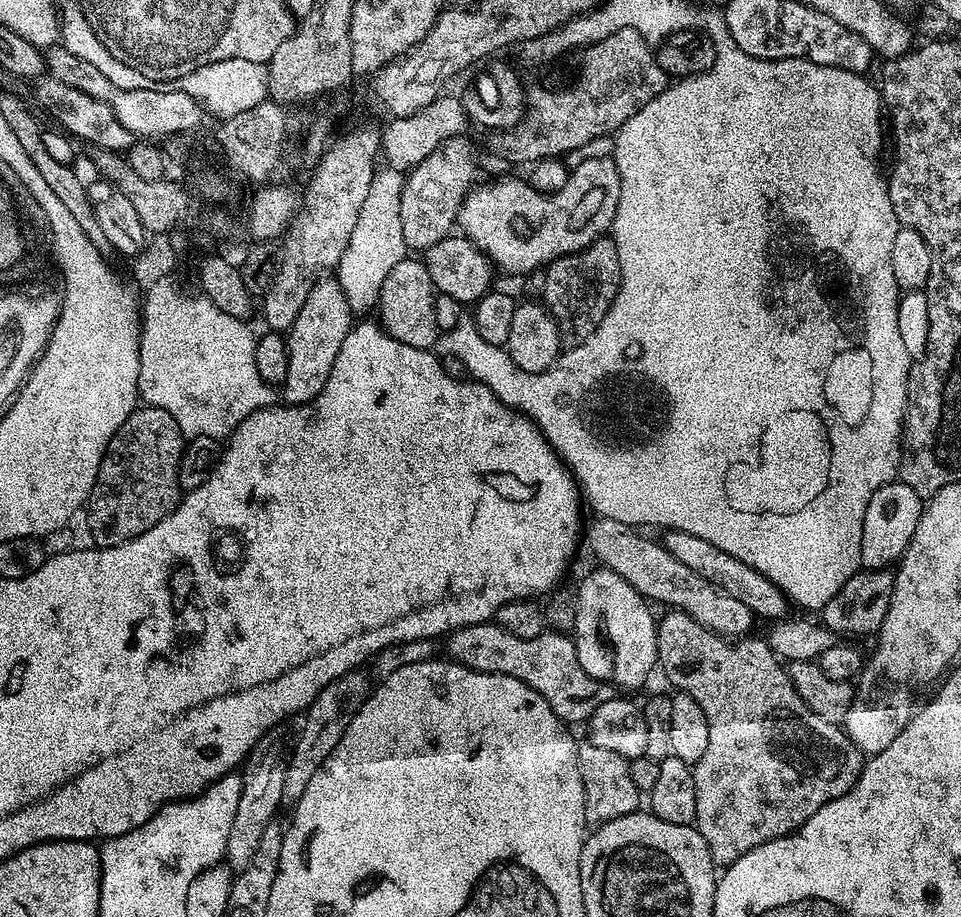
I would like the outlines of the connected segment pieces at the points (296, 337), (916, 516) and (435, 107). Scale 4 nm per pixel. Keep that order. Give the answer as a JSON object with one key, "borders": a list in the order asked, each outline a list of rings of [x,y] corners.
{"borders":[[[[335,278],[317,280],[306,297],[306,306],[298,310],[298,318],[286,332],[288,369],[282,385],[283,403],[305,404],[322,394],[330,370],[334,370],[334,358],[338,358],[338,350],[342,350],[342,342],[346,342],[346,334],[353,326],[354,315],[339,282]]],[[[897,478],[892,481],[891,484],[884,484],[878,490],[874,490],[874,494],[870,498],[870,502],[866,506],[866,518],[862,522],[862,550],[860,551],[860,559],[863,567],[868,570],[888,570],[893,567],[899,561],[900,557],[903,556],[906,546],[910,546],[910,538],[914,538],[914,530],[918,530],[918,522],[922,518],[924,513],[925,501],[916,493],[914,490],[910,490],[910,486],[906,486],[903,480]]],[[[441,94],[436,97],[434,102],[430,102],[430,106],[403,118],[389,119],[387,121],[389,124],[383,125],[382,160],[387,167],[407,174],[418,166],[418,162],[422,162],[427,156],[434,154],[434,150],[442,142],[455,136],[465,135],[464,127],[470,124],[469,116],[464,112],[460,100],[456,96],[454,98],[448,95]]]]}

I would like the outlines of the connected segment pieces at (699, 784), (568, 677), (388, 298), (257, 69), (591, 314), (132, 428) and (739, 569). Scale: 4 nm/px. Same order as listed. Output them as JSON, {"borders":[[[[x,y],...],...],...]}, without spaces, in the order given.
{"borders":[[[[668,610],[665,613],[664,617],[662,615],[659,617],[656,629],[659,671],[664,671],[665,678],[673,684],[673,689],[676,692],[690,694],[690,698],[694,698],[694,702],[698,702],[698,706],[702,706],[702,714],[706,714],[706,722],[710,726],[710,746],[706,746],[706,754],[702,754],[702,758],[698,758],[698,762],[692,765],[694,798],[696,799],[694,826],[700,831],[702,838],[706,838],[706,846],[712,855],[712,863],[717,866],[727,866],[733,864],[742,854],[746,854],[774,838],[782,838],[798,831],[807,820],[814,818],[814,814],[818,814],[818,810],[822,810],[822,806],[826,806],[826,802],[846,794],[846,790],[850,790],[854,786],[854,782],[858,782],[860,772],[863,771],[866,763],[866,756],[861,752],[859,746],[849,738],[841,725],[826,722],[826,718],[822,718],[822,714],[814,714],[814,710],[810,710],[810,706],[806,706],[802,702],[789,669],[768,647],[767,639],[740,638],[732,643],[718,635],[717,632],[712,632],[709,628],[701,626],[694,618],[690,618],[690,614],[679,610]]],[[[471,624],[465,628],[456,628],[447,633],[442,648],[447,659],[454,664],[461,664],[475,672],[486,674],[502,674],[510,678],[518,678],[518,682],[526,682],[554,710],[559,720],[565,725],[583,725],[602,706],[602,702],[617,699],[618,692],[605,680],[590,678],[586,670],[582,670],[582,662],[578,662],[576,642],[571,635],[545,630],[538,638],[514,638],[514,634],[506,634],[495,624]]],[[[408,256],[398,262],[386,276],[377,297],[376,313],[380,316],[378,320],[381,327],[396,341],[414,346],[415,349],[430,350],[440,338],[434,313],[436,291],[425,263],[412,258]]],[[[246,58],[223,59],[221,62],[207,63],[203,71],[208,74],[193,74],[189,77],[161,81],[157,87],[161,91],[181,90],[198,101],[202,108],[218,120],[229,120],[243,111],[253,109],[267,101],[268,95],[268,70],[267,65],[247,61]]],[[[611,235],[599,236],[590,242],[590,246],[552,261],[544,268],[544,272],[546,288],[543,290],[542,303],[558,326],[561,345],[571,349],[586,342],[586,338],[598,330],[620,285],[618,250]]],[[[137,406],[122,422],[108,444],[86,505],[86,525],[99,547],[118,546],[138,538],[176,509],[182,499],[178,466],[185,443],[177,422],[166,410]]],[[[668,530],[663,533],[663,536],[664,549],[674,554],[674,558],[682,562],[682,566],[690,566],[694,574],[706,578],[715,588],[730,594],[730,598],[738,598],[746,602],[746,606],[750,606],[753,617],[760,619],[761,616],[762,619],[768,620],[767,622],[775,622],[789,615],[790,601],[782,589],[774,586],[770,578],[758,574],[758,570],[746,566],[746,562],[726,554],[726,550],[718,550],[718,546],[713,546],[711,542],[705,542],[702,538],[694,538],[694,534],[686,534],[682,530]]]]}

